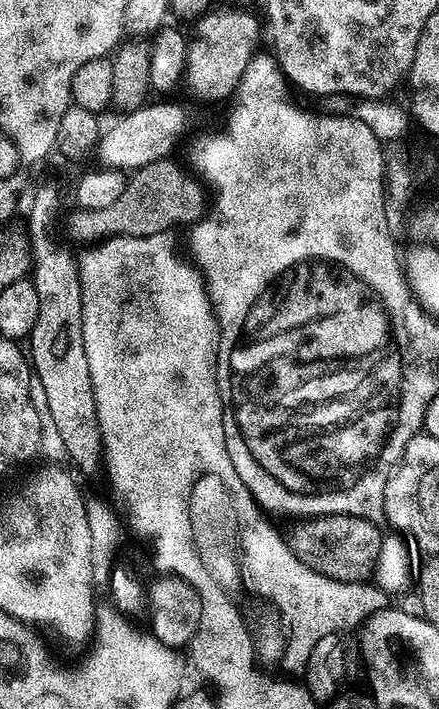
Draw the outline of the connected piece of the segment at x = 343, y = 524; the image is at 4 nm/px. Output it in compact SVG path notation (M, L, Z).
M334 514L300 518L293 524L296 525L292 533L286 536L288 546L302 563L310 566L310 570L338 582L364 582L373 575L373 564L379 556L382 539L382 532L375 523L362 517Z

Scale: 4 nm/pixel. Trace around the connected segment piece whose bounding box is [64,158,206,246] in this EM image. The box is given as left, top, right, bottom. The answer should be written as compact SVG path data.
M175 159L155 160L135 169L128 176L128 186L114 206L105 208L77 207L65 222L68 236L79 246L95 246L112 236L149 236L168 232L179 224L191 226L205 215L206 196L201 181L191 171L179 168Z

